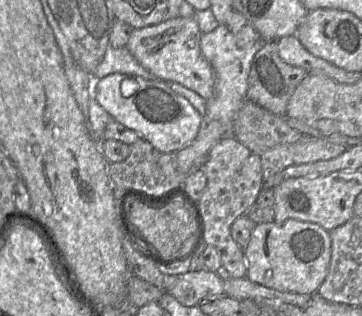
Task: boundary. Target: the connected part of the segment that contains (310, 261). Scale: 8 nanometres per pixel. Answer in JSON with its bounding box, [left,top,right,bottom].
[244,219,332,293]

